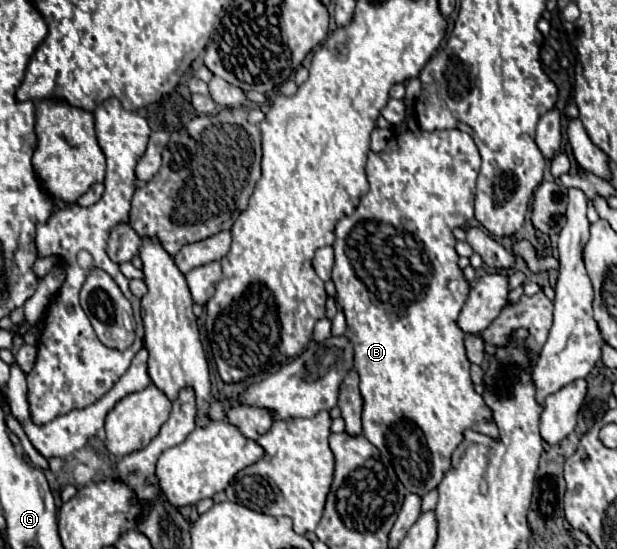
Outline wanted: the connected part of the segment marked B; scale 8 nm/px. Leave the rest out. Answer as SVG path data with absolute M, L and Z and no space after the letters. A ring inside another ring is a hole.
M406 130L390 138L382 152L368 154L366 176L370 188L346 222L336 224L336 240L332 244L332 282L338 290L336 302L346 316L348 328L344 336L354 348L354 370L360 376L364 436L390 458L406 490L420 496L440 484L444 472L450 468L450 456L462 442L462 432L466 428L498 438L498 428L492 424L488 406L472 388L470 362L464 354L464 332L456 326L470 286L458 268L456 238L452 230L462 228L474 218L478 172L480 154L466 132ZM452 280L456 280L456 286L448 286Z

